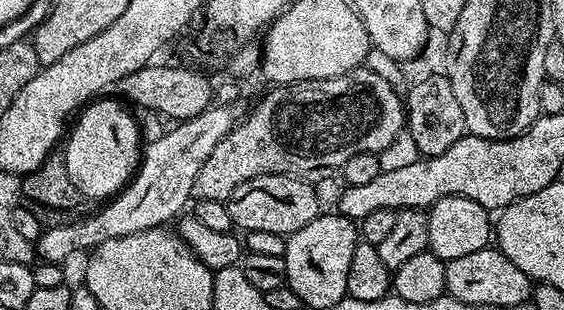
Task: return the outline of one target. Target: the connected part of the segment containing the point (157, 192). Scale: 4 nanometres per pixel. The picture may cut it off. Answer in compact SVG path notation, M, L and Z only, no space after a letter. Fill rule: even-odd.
M212 104L208 110L201 112L201 116L193 116L187 122L172 125L161 136L161 140L157 140L146 147L145 153L142 155L131 181L127 183L122 192L114 195L104 205L108 205L104 210L97 211L92 218L87 218L84 222L74 220L65 227L49 227L44 229L43 233L39 235L37 243L38 257L44 262L63 264L66 263L66 258L74 250L85 249L84 251L86 251L88 248L101 245L102 242L110 238L133 236L133 232L145 232L154 226L166 227L170 223L167 222L170 218L172 220L178 219L184 213L183 205L189 200L192 201L197 172L201 172L201 164L205 164L205 160L209 160L209 152L213 152L213 148L217 148L217 144L221 144L221 140L225 136L229 136L229 132L235 127L235 123L240 121L241 113L239 114L239 109L238 105Z

